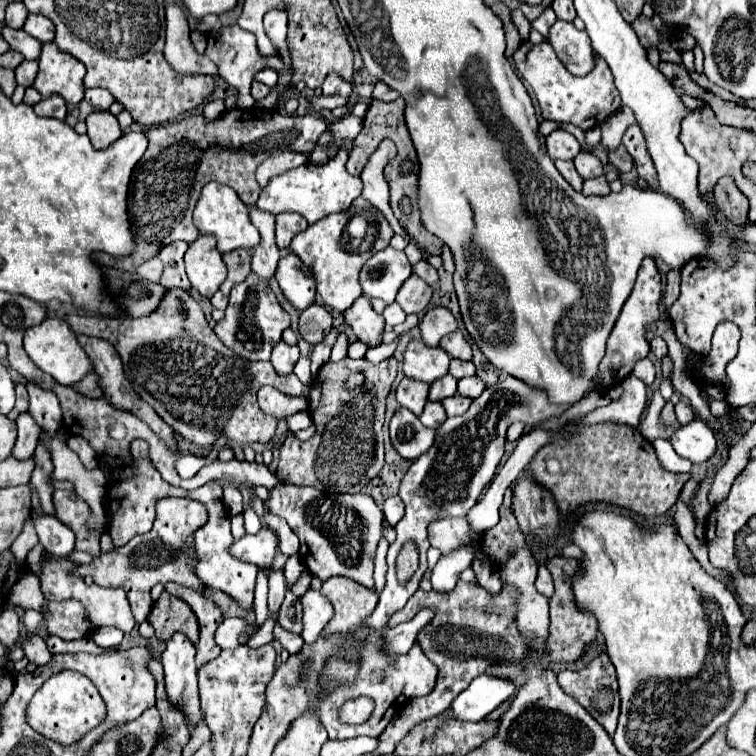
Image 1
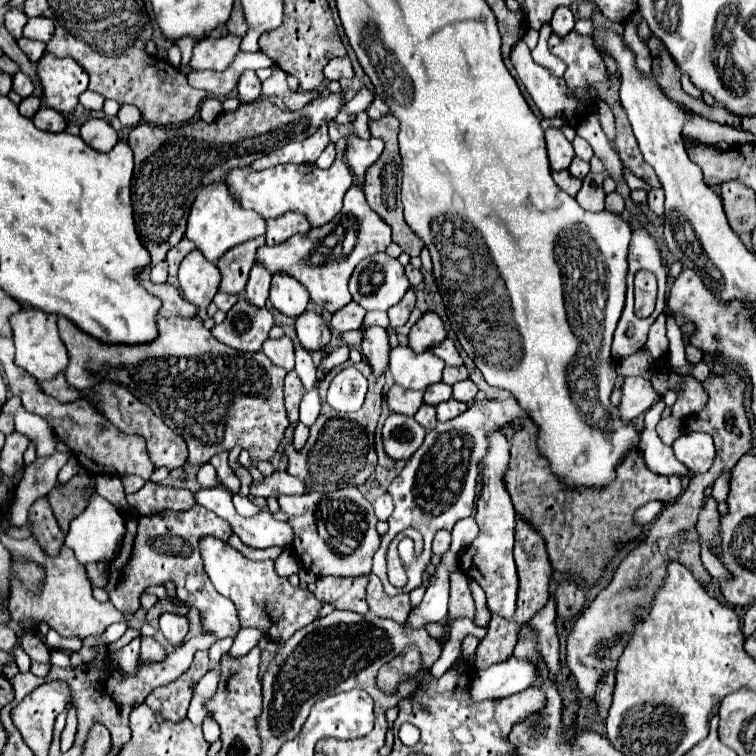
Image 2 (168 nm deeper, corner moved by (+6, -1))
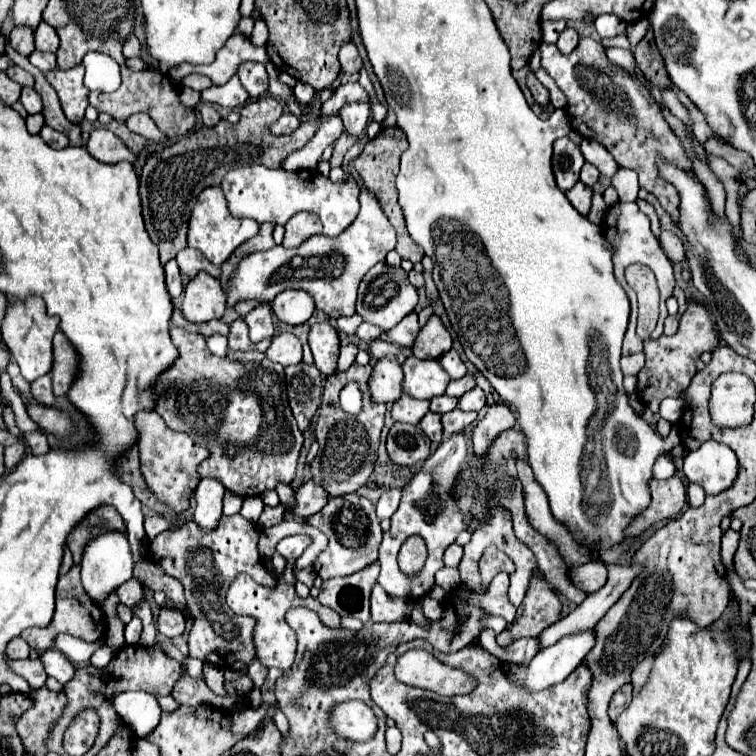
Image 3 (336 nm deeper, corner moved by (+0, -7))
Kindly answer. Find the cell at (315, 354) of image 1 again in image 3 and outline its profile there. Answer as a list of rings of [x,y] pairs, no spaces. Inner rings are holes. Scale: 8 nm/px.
[[[353,314],[349,318],[337,318],[336,324],[338,331],[344,332],[345,334],[355,334],[357,326],[361,324],[363,320],[359,318],[359,314]]]

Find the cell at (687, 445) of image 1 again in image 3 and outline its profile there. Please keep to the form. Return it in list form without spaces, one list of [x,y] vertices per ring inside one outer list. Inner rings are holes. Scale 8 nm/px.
[[[709,440],[685,456],[683,472],[689,482],[703,486],[705,494],[721,494],[735,482],[739,462],[729,446]]]

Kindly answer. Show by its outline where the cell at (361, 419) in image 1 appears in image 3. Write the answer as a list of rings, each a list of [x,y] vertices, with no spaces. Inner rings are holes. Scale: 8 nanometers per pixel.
[[[353,364],[345,372],[335,372],[331,378],[327,378],[327,384],[325,384],[321,416],[317,416],[317,426],[315,426],[315,438],[321,450],[315,462],[311,464],[311,472],[313,472],[313,480],[319,482],[331,496],[345,496],[349,492],[359,490],[371,476],[373,464],[377,460],[377,446],[379,446],[379,434],[383,428],[385,406],[371,402],[369,386],[367,386],[369,376],[371,376],[369,364],[367,366]],[[349,382],[357,382],[363,396],[363,408],[355,416],[359,424],[345,424],[345,412],[339,406],[339,392]]]

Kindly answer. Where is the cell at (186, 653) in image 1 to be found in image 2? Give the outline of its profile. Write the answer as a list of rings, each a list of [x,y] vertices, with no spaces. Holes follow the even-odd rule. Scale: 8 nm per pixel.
[[[163,614],[159,620],[159,630],[163,632],[169,644],[181,646],[185,634],[189,632],[189,622],[185,616],[179,614]]]

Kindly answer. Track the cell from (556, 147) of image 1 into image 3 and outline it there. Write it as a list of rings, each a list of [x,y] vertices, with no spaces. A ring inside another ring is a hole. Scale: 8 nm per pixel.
[[[559,138],[553,144],[553,174],[557,186],[567,192],[579,180],[579,170],[585,164],[581,148],[569,138]]]

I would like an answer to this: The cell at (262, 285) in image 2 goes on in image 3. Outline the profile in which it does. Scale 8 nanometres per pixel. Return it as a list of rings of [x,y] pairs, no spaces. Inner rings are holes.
[[[259,304],[251,314],[245,316],[245,322],[249,326],[251,342],[261,342],[263,338],[273,338],[273,322],[271,322],[271,306]]]

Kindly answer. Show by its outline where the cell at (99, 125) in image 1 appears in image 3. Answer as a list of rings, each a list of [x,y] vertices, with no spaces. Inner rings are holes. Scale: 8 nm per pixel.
[[[105,128],[93,130],[85,148],[95,160],[105,162],[105,164],[117,164],[123,160],[127,160],[131,164],[137,162],[137,156],[113,132],[109,132]]]

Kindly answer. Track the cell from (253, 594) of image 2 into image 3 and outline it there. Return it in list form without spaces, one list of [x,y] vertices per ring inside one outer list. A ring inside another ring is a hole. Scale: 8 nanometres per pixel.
[[[241,574],[229,588],[227,592],[227,606],[233,610],[233,612],[241,612],[241,614],[247,614],[247,616],[253,616],[257,618],[257,628],[255,628],[255,648],[257,648],[257,656],[261,660],[261,664],[265,668],[277,668],[281,672],[287,672],[291,666],[293,666],[293,660],[295,660],[295,652],[297,652],[297,638],[295,638],[295,632],[287,626],[285,622],[285,612],[289,608],[295,608],[295,606],[305,606],[305,608],[311,608],[319,614],[321,622],[329,628],[341,628],[341,618],[339,614],[335,614],[335,610],[327,608],[327,606],[321,606],[315,598],[299,598],[295,594],[295,588],[285,584],[279,576],[277,580],[277,588],[275,590],[267,590],[265,586],[259,586],[257,582],[253,582],[251,576],[247,574]]]

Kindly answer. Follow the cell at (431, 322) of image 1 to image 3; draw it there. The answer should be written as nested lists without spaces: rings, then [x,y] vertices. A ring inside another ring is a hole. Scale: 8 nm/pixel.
[[[431,316],[427,320],[427,324],[421,328],[415,344],[413,344],[413,356],[427,360],[427,358],[441,358],[445,352],[451,350],[451,334],[449,330],[443,326],[439,316]]]

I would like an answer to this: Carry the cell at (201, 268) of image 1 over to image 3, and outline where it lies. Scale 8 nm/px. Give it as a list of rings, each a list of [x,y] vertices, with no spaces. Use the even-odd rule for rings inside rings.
[[[197,274],[183,292],[181,310],[189,322],[209,322],[225,312],[221,282],[209,274]]]

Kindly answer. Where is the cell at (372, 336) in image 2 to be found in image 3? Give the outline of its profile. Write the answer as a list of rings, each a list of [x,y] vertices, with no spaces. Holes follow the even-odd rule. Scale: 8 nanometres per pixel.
[[[385,356],[373,368],[369,378],[371,400],[377,404],[393,404],[403,392],[403,372],[395,356]]]

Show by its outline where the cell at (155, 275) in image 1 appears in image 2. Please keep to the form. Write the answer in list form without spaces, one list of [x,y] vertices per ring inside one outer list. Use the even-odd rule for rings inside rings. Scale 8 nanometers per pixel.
[[[161,262],[161,264],[153,266],[153,268],[151,268],[151,272],[149,272],[149,280],[151,280],[151,282],[155,282],[155,284],[165,282],[165,280],[167,280],[167,264],[165,264],[165,262]]]

